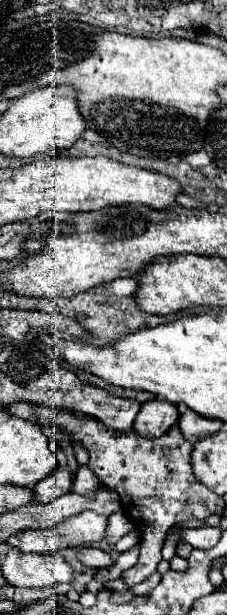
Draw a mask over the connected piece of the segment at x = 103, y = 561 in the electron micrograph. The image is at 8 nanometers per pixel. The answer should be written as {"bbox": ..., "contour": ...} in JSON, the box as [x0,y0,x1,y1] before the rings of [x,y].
{"bbox":[77,546,113,568],"contour":[[[91,546],[79,548],[77,558],[79,558],[79,562],[83,562],[85,566],[91,566],[91,568],[107,568],[113,564],[113,560],[109,558],[109,554],[105,550],[91,548]]]}

